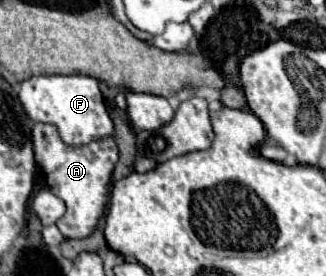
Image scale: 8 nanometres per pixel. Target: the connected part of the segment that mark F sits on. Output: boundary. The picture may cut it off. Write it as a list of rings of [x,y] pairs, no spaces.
[[[31,76],[19,86],[19,102],[33,122],[53,124],[67,146],[113,136],[113,122],[103,104],[99,82],[91,76]]]

